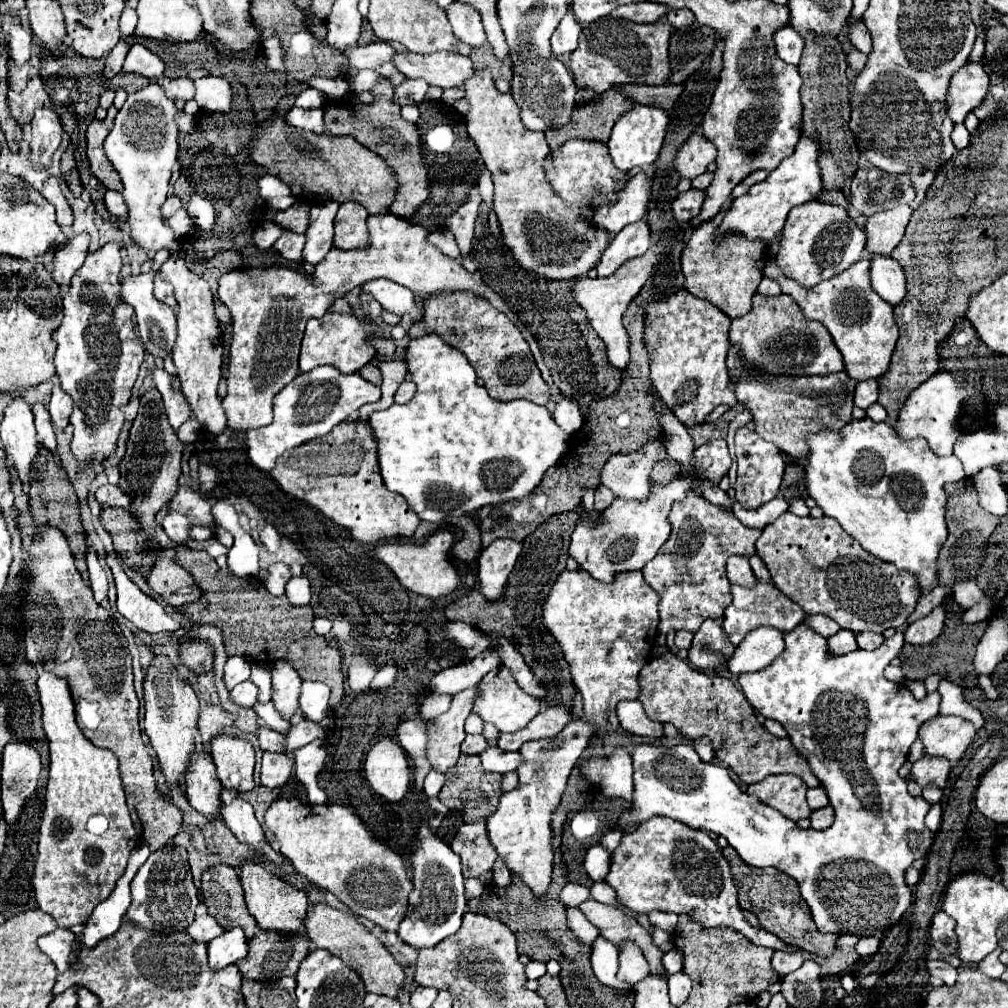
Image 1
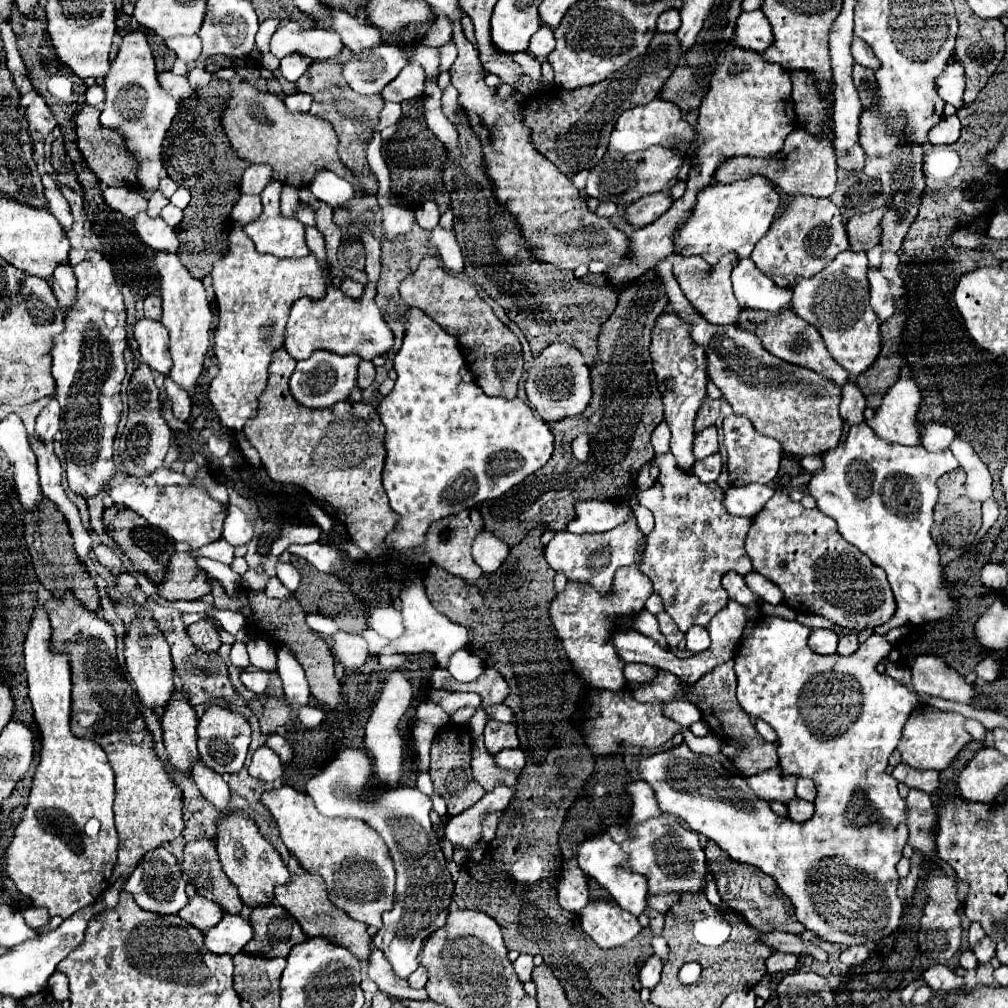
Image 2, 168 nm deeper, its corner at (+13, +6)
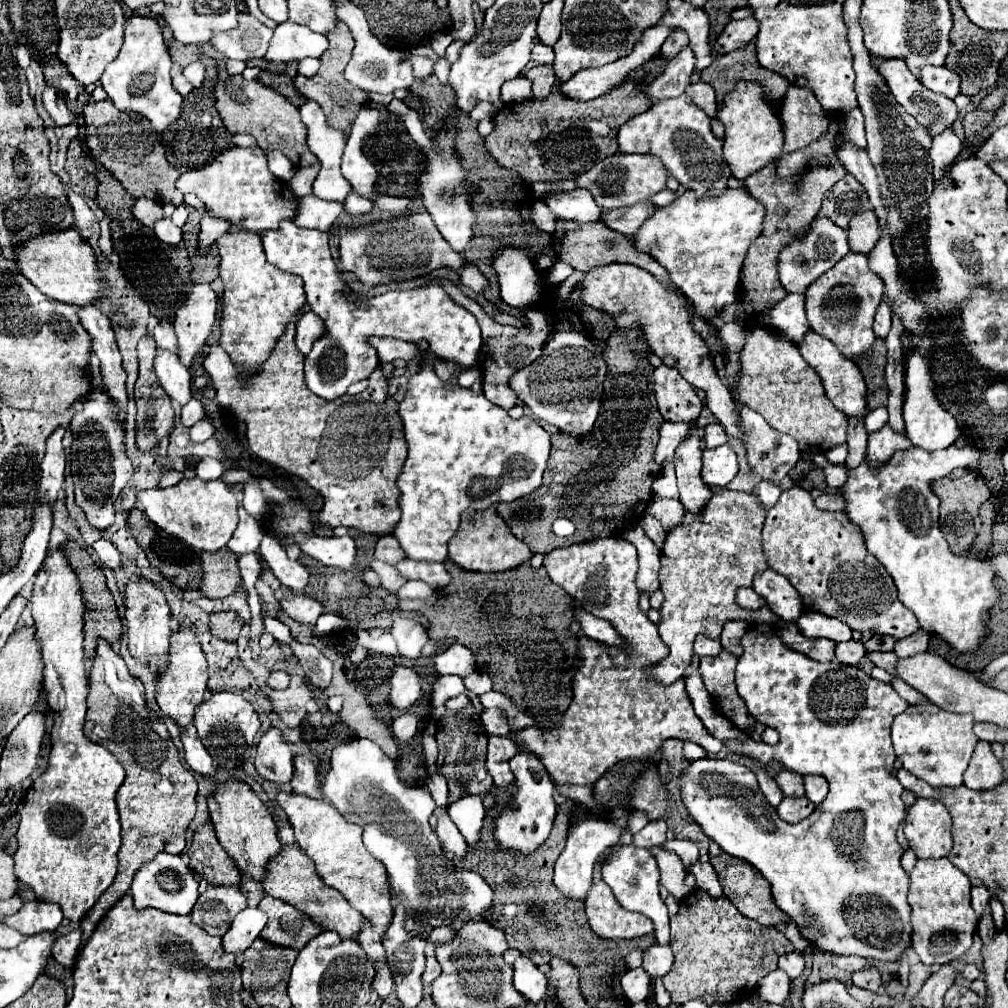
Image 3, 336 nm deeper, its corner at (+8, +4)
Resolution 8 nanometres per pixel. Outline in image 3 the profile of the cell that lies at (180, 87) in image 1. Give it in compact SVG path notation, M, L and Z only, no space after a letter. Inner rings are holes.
M178 71L178 73L174 73L174 77L172 77L172 83L174 83L174 89L182 95L182 97L186 97L190 91L193 90L192 85L186 81L186 77Z

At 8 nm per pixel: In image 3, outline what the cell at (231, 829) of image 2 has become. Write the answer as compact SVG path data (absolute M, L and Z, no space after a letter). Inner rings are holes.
M228 779L214 787L212 795L208 797L208 811L216 829L216 837L226 849L226 853L236 861L236 867L242 873L252 875L254 879L262 881L266 873L268 859L280 851L280 839L276 835L276 823L268 811L268 807L258 799L258 795L242 781Z

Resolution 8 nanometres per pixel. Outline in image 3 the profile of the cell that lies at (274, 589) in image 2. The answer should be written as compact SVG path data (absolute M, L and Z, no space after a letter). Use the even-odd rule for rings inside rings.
M294 593L294 599L286 599L286 603L282 603L282 609L298 623L304 625L316 625L318 617L322 615L322 605L306 595L298 595Z

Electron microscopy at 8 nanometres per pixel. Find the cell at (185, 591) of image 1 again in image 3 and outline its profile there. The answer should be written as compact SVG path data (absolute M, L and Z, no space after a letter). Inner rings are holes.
M222 547L216 553L202 553L202 569L204 581L200 591L210 599L228 597L242 585L238 557L228 547Z

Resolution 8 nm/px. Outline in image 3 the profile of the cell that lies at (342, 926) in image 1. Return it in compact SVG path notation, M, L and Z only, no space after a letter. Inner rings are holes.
M282 845L282 849L266 863L262 889L266 895L282 899L310 915L322 929L336 931L342 937L356 937L362 929L362 913L356 911L340 891L322 883L322 877L314 871L314 861L298 845Z

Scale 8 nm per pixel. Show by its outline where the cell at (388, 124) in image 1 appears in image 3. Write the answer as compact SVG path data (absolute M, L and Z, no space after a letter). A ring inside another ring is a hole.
M338 21L338 25L330 31L330 35L326 33L326 37L328 37L330 45L322 53L322 57L320 57L320 69L318 69L318 73L314 77L304 77L304 75L298 73L294 77L294 85L296 85L296 89L306 99L316 101L322 107L322 111L326 111L326 119L328 119L328 123L334 129L346 131L352 125L352 121L354 121L360 105L364 105L368 101L368 93L364 93L362 89L356 89L356 87L348 85L348 81L344 79L344 69L346 69L348 61L352 59L352 49L354 49L354 39L352 39L350 29L342 21Z

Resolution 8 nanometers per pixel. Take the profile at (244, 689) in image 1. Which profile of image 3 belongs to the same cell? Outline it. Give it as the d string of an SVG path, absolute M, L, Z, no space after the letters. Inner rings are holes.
M272 671L266 683L272 689L286 689L290 685L290 673L286 673L286 671Z

